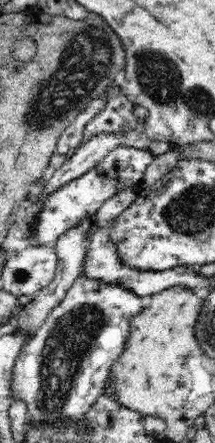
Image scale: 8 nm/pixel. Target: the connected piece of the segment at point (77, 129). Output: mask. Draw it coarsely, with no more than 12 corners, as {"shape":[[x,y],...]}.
{"shape":[[103,94],[61,133],[55,152],[58,155],[78,147],[85,125],[106,105]]}

